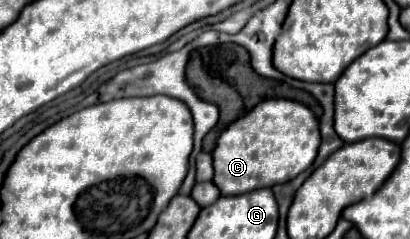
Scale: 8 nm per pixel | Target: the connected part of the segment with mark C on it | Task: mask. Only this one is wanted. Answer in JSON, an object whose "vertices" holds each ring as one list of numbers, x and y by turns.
{"vertices":[[264,99,252,111,232,121,216,139,212,181,222,195,242,195,254,189,274,187,308,169,318,145,318,121,308,107,290,99]]}

